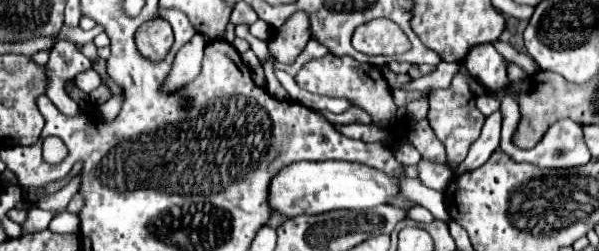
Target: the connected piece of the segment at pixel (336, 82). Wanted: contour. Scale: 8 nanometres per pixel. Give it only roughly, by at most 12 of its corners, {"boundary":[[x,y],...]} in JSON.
{"boundary":[[350,56],[311,60],[295,82],[351,100],[381,128],[397,124],[377,66]]}

